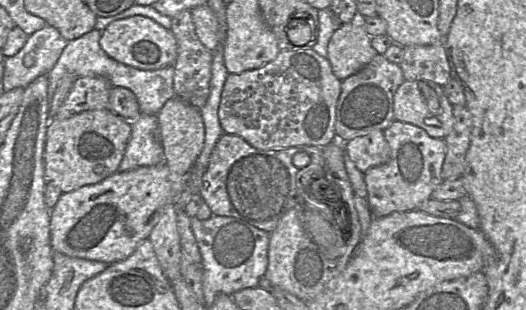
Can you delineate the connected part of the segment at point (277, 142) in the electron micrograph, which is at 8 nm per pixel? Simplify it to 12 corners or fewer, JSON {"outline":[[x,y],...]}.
{"outline":[[313,49],[229,74],[223,133],[326,146],[341,82]]}

